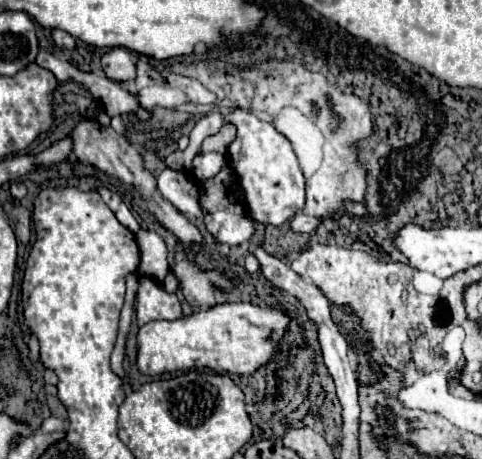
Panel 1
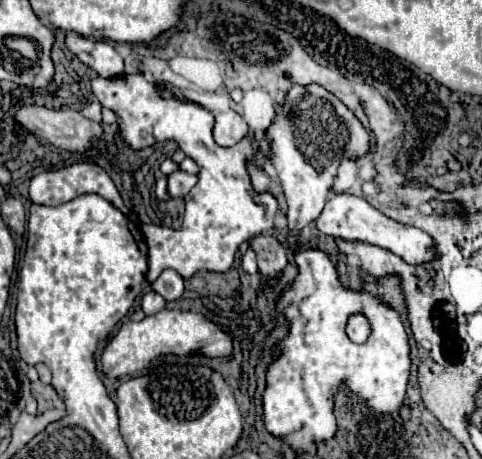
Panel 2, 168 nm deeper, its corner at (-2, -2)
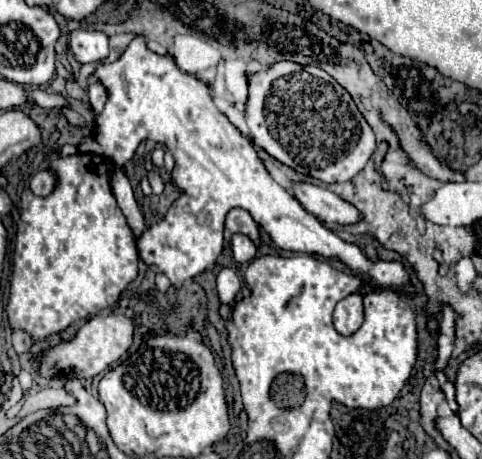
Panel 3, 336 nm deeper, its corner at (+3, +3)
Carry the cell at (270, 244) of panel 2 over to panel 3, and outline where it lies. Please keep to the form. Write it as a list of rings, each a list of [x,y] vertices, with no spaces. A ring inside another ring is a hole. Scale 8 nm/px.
[[[232,208],[232,210],[226,214],[226,228],[228,228],[232,234],[236,234],[236,232],[246,234],[252,242],[260,244],[258,226],[256,226],[254,218],[252,218],[246,210],[242,210],[242,208]]]

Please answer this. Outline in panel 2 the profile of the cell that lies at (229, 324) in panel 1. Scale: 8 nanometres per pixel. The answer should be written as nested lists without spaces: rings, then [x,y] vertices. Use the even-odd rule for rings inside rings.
[[[163,309],[151,317],[145,317],[139,323],[133,321],[123,323],[121,331],[109,337],[109,343],[101,353],[103,373],[109,379],[133,375],[137,371],[143,371],[153,359],[161,355],[177,355],[177,357],[203,355],[207,359],[227,359],[233,355],[233,341],[235,339],[229,331],[223,331],[221,325],[209,321],[201,313]]]

